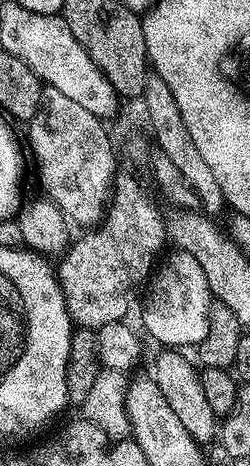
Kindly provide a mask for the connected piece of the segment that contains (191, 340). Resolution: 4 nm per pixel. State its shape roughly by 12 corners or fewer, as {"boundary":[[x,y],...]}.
{"boundary":[[181,248],[146,286],[142,332],[163,347],[209,335],[209,279]]}

